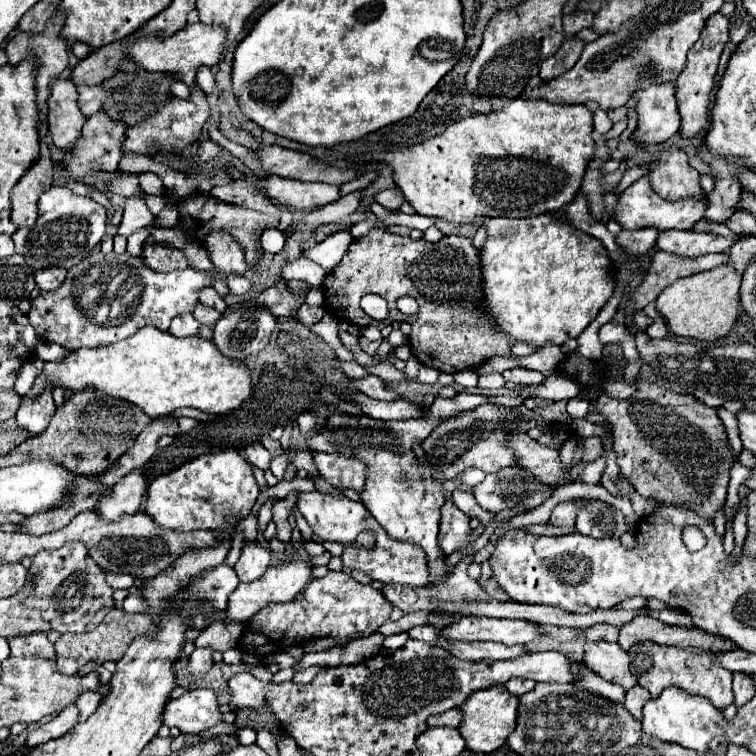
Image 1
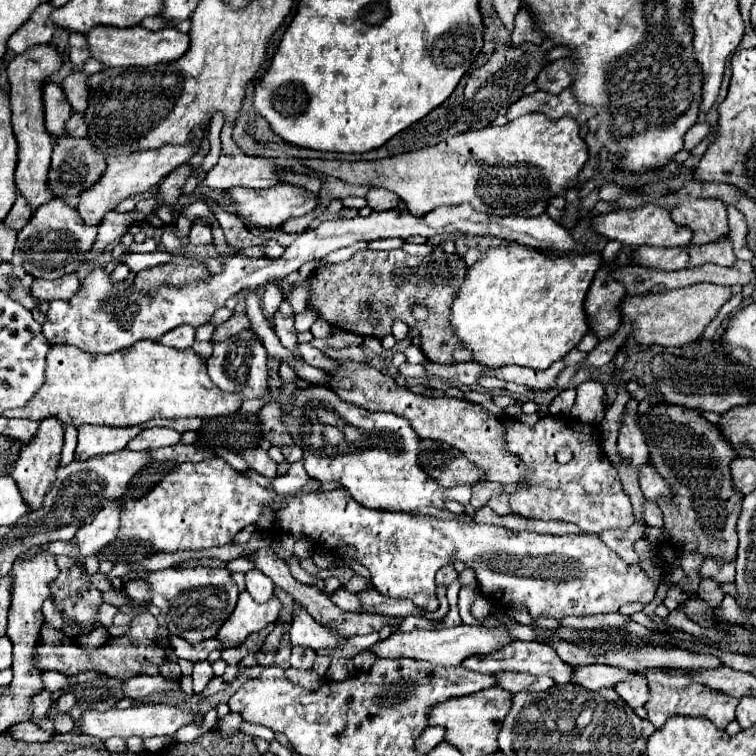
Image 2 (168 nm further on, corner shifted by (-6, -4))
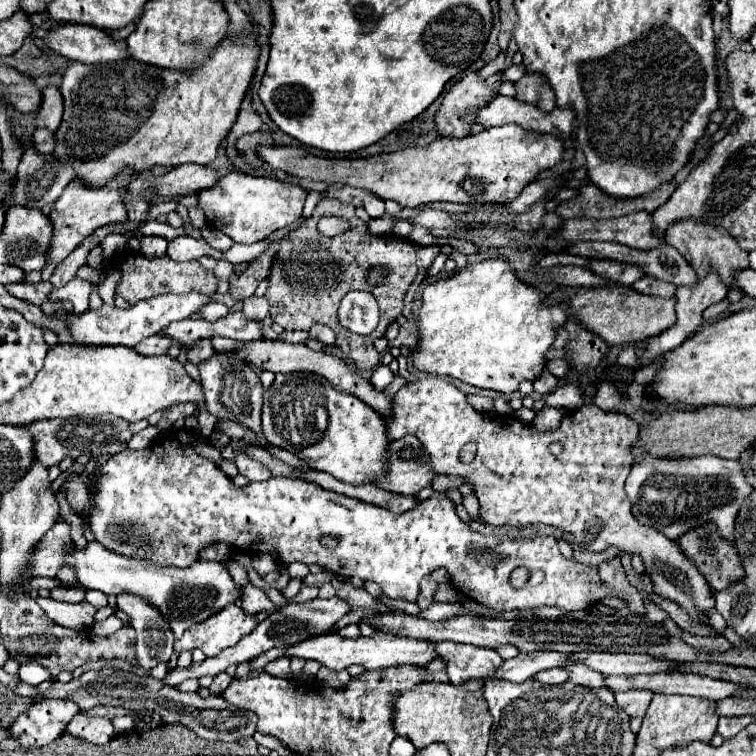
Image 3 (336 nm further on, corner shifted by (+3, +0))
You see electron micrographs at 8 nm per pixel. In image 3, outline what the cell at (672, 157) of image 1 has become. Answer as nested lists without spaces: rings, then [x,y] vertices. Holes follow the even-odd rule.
[[[691,219],[677,221],[675,225],[671,225],[671,229],[667,229],[665,243],[675,247],[687,259],[687,263],[695,269],[699,279],[707,277],[709,273],[717,273],[719,279],[729,289],[737,289],[735,273],[741,269],[749,269],[749,253],[743,251],[725,229],[713,229],[709,225],[703,225],[699,221],[691,221]]]

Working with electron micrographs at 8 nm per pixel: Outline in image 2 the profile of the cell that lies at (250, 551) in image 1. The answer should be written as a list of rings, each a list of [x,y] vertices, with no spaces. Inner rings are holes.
[[[252,569],[246,573],[246,589],[258,603],[266,603],[274,593],[274,583],[258,569]]]

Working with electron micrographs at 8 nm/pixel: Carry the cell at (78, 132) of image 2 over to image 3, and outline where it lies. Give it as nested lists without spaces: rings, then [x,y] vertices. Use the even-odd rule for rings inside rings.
[[[35,129],[35,133],[33,133],[33,147],[39,153],[51,153],[53,145],[55,145],[55,135],[51,135],[51,131]]]

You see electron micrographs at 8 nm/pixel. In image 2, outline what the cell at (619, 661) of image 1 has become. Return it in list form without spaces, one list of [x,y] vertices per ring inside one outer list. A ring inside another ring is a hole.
[[[628,673],[626,681],[620,681],[614,685],[614,691],[632,707],[642,707],[648,701],[648,685],[644,673]]]

